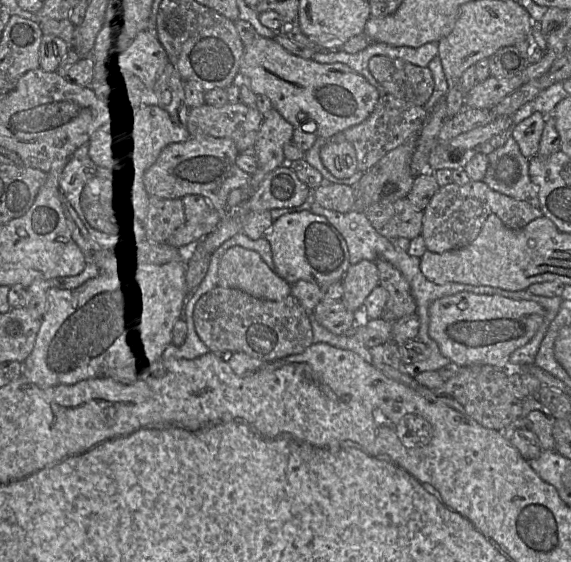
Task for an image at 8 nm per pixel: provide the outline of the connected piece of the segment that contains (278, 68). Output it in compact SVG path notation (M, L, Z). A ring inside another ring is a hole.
M259 36L244 48L237 82L248 85L256 95L267 96L273 108L293 127L302 126L302 130L313 130L312 123L315 123L318 137L328 139L320 150L320 158L333 176L347 179L358 171L355 148L345 138L343 131L363 122L380 98L378 90L363 76L344 63L321 64L312 59L301 58L287 51L275 40Z

